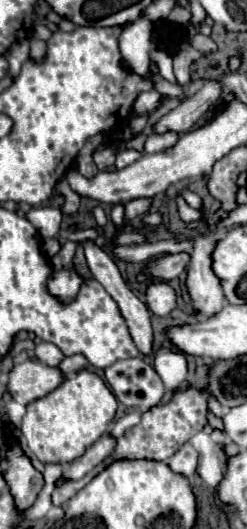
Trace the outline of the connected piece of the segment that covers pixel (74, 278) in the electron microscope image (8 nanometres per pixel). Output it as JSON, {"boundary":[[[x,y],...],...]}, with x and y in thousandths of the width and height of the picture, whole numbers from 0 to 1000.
{"boundary":[[[251,509],[251,512],[219,512],[211,524],[194,527],[194,550],[202,558],[219,558],[243,573],[275,577],[308,565],[324,543],[332,539],[332,524],[300,512],[300,509]]]}

